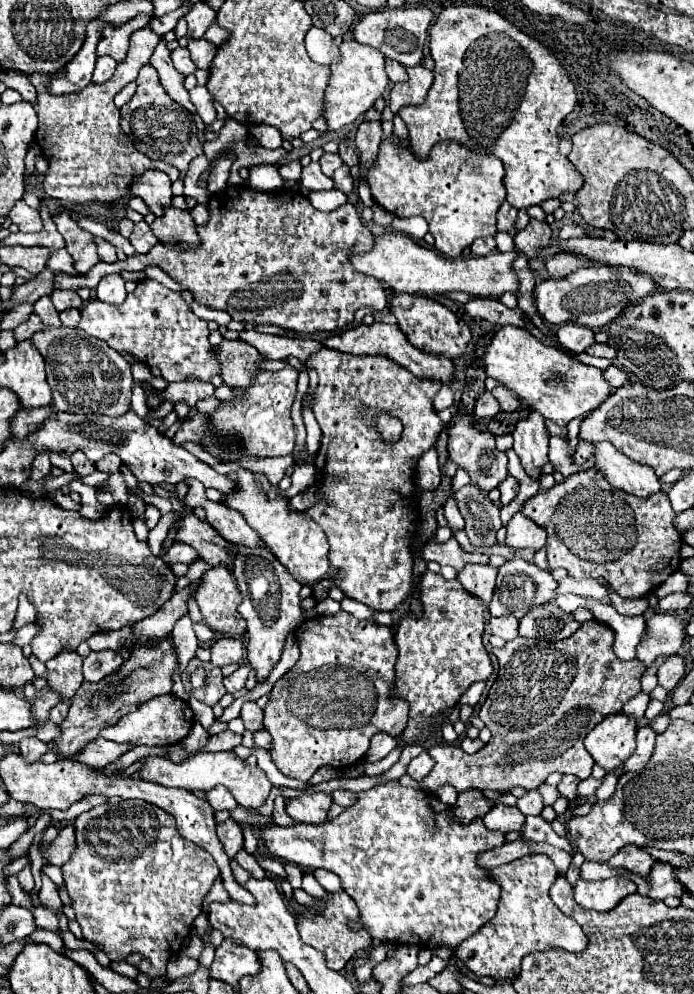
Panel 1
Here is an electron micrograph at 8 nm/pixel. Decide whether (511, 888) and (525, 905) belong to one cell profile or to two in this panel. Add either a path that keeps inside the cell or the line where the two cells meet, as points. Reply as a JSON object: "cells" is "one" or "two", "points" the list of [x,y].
{"cells":"one","points":[[517,897]]}

